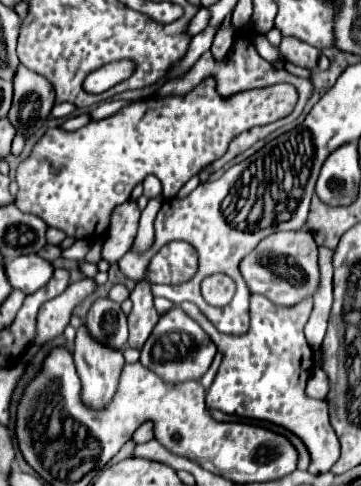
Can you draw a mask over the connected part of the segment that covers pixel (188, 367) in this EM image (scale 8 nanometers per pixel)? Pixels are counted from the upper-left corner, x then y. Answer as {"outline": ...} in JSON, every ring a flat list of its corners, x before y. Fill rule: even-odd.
{"outline":[[173,307,159,317,155,329,151,331,151,337,145,341,141,349,141,363,147,369,155,371,167,383,179,383,187,379,197,381,209,369,215,353,217,353,217,347,209,339,209,335,179,307]]}

